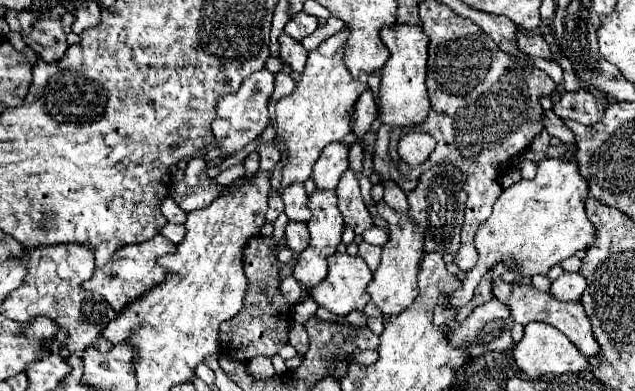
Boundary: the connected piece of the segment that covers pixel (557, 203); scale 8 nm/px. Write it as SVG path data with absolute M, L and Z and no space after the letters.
M573 155L567 159L545 159L537 165L535 179L521 179L519 183L507 187L497 203L493 205L491 217L479 225L475 233L475 249L479 253L479 261L465 275L461 287L455 289L447 299L445 307L463 307L473 299L473 291L481 277L495 269L497 263L507 265L517 271L519 277L547 275L549 269L563 259L571 257L575 251L587 249L593 245L593 227L585 215L585 195L589 193L589 185L577 173L577 165Z

